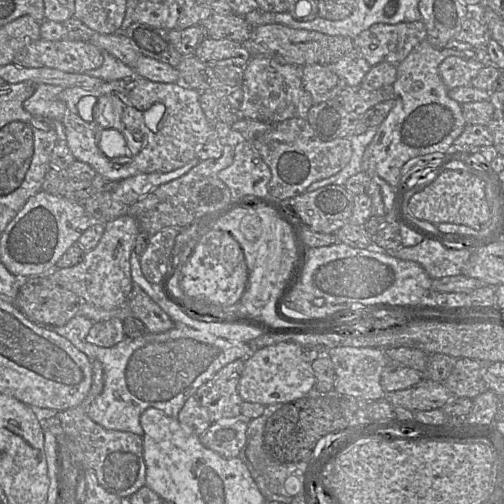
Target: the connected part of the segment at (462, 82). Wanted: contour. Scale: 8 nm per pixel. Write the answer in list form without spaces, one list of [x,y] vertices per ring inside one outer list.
[[[450,56],[439,65],[439,75],[448,89],[469,86],[484,66],[482,62]]]

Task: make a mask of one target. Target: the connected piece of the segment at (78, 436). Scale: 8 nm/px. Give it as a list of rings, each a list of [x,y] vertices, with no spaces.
[[[91,360],[93,381],[86,398],[77,406],[58,411],[57,416],[62,428],[59,446],[64,444],[76,457],[80,473],[91,469],[97,476],[98,483],[109,493],[119,498],[131,497],[145,485],[146,464],[143,455],[143,437],[132,432],[106,429],[91,420],[87,409],[91,402],[103,391],[104,373],[100,361]]]

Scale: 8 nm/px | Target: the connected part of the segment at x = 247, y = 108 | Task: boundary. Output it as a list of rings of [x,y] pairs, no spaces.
[[[251,56],[240,83],[243,92],[239,107],[241,118],[277,123],[291,118],[304,118],[314,104],[302,85],[302,69],[268,56]]]

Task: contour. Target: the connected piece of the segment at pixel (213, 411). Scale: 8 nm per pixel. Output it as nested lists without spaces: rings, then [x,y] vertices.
[[[244,359],[234,360],[197,389],[194,396],[208,411],[211,423],[241,414],[243,400],[238,392],[238,381],[243,370]]]

